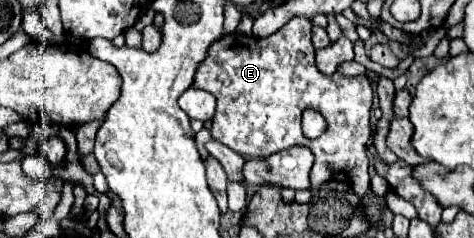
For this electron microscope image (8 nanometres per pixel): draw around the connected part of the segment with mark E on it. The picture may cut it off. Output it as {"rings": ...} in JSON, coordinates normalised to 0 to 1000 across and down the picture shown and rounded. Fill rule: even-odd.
{"rings":[[[622,67],[622,84],[610,84],[589,134],[563,151],[563,160],[542,160],[542,151],[517,151],[517,143],[479,143],[462,160],[445,202],[437,210],[437,244],[428,269],[420,269],[411,303],[407,361],[420,378],[441,378],[458,412],[458,462],[449,487],[445,521],[445,563],[454,588],[479,605],[508,655],[525,664],[559,664],[576,639],[614,622],[622,605],[652,613],[665,647],[665,689],[660,689],[660,731],[656,748],[656,807],[673,807],[673,790],[698,756],[711,765],[732,765],[741,798],[753,815],[778,824],[783,782],[778,782],[778,655],[774,655],[774,597],[787,571],[783,529],[778,529],[778,471],[783,471],[783,420],[787,420],[787,378],[774,336],[774,319],[749,319],[732,328],[715,303],[690,319],[677,311],[665,277],[665,202],[656,185],[656,84],[639,84],[639,67]],[[648,454],[665,454],[690,513],[690,546],[656,588],[635,563],[635,479]]]}

